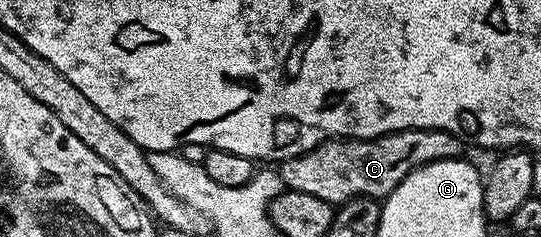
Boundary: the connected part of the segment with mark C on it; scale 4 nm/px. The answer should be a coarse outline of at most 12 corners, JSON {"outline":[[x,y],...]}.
{"outline":[[446,130],[329,138],[283,161],[287,189],[339,206],[461,159]]}

